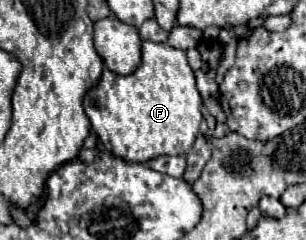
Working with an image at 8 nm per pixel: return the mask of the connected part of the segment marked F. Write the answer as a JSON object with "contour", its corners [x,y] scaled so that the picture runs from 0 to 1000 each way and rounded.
{"contour":[[[477,167],[451,292],[418,317],[340,292],[320,350],[275,400],[275,467],[353,633],[425,683],[471,683],[516,650],[588,650],[621,625],[660,508],[660,408],[608,217]]]}

